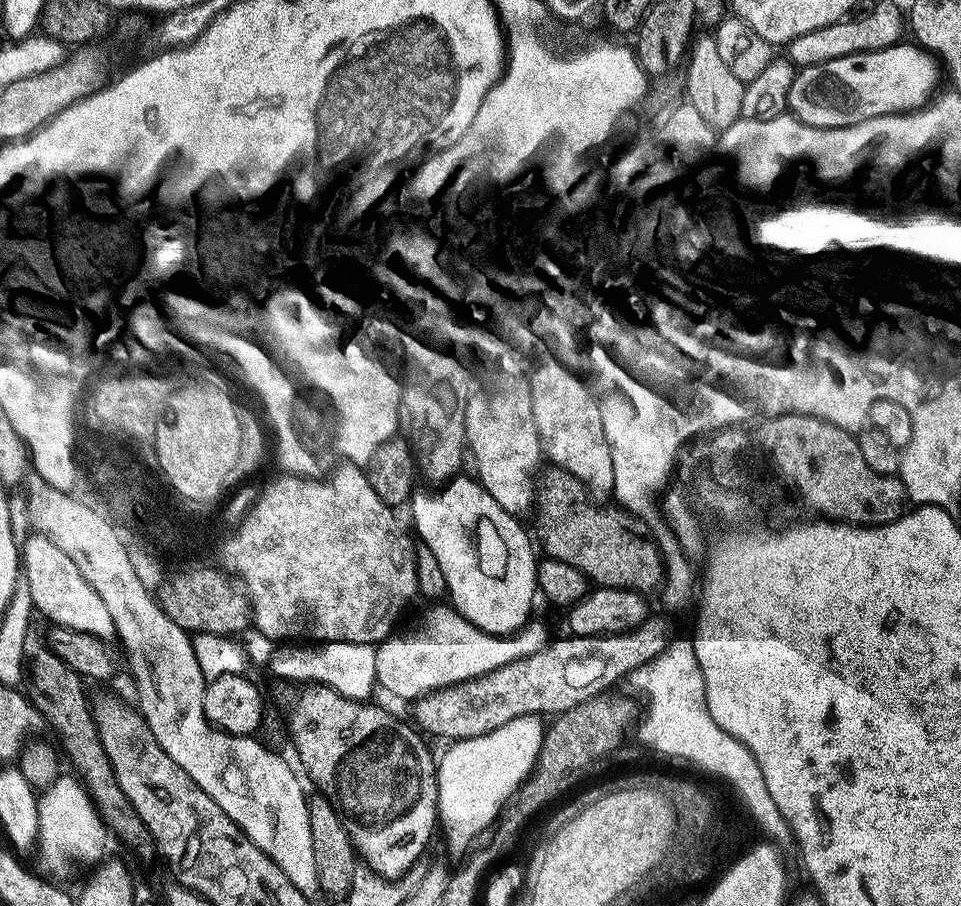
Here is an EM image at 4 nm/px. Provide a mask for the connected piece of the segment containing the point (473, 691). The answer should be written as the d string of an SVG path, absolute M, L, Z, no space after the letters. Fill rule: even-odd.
M650 618L639 628L615 636L567 639L549 643L538 654L496 670L494 674L423 696L414 704L419 731L447 742L459 742L502 730L502 726L518 718L563 716L565 712L601 699L611 693L608 691L619 680L627 681L632 671L654 662L666 650L670 633L666 621Z

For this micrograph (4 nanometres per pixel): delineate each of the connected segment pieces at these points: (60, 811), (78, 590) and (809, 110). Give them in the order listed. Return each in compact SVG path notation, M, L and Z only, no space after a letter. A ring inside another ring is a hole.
M67 774L61 775L58 780L54 783L54 785L46 790L39 799L40 806L39 806L39 843L38 843L38 853L40 852L40 858L45 866L45 868L50 872L48 873L51 877L60 878L56 876L64 875L68 868L72 864L72 860L80 860L82 862L86 862L88 864L95 865L99 863L103 857L102 854L106 848L106 834L108 835L107 827L105 826L103 819L101 818L99 811L97 810L94 803L92 803L92 798L88 795L87 789L84 788L83 783L75 776L67 776Z
M42 535L30 536L22 544L22 575L30 582L35 611L52 620L48 622L57 628L69 628L82 634L90 634L105 642L115 641L117 617L108 607L108 603L83 578L78 566L54 546L54 542Z
M901 42L881 52L855 52L850 58L797 71L788 107L791 115L808 128L830 130L883 116L903 116L927 109L937 95L940 72L942 76L937 57L912 42Z

